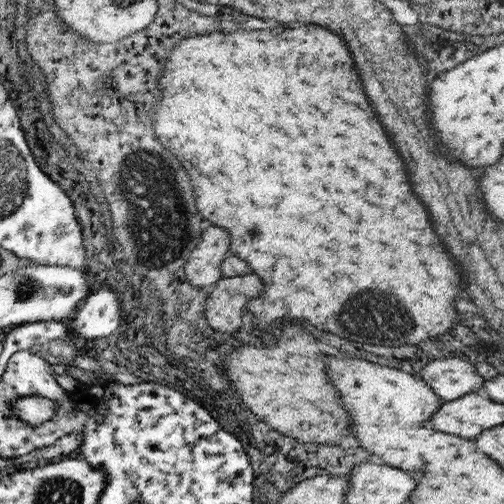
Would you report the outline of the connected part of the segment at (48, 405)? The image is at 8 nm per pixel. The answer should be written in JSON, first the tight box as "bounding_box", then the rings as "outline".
{"bounding_box":[10,395,57,426],"outline":[[[34,395],[17,398],[10,408],[13,409],[14,416],[30,426],[41,426],[57,414],[52,400]]]}

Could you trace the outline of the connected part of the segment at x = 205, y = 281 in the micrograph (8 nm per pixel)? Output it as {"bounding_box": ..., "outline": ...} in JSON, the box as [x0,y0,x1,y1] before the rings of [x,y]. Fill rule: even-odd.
{"bounding_box":[184,226,232,288],"outline":[[[218,226],[207,228],[201,244],[184,264],[189,283],[199,288],[212,288],[223,277],[221,262],[228,254],[232,254],[228,246],[230,234],[224,228]]]}

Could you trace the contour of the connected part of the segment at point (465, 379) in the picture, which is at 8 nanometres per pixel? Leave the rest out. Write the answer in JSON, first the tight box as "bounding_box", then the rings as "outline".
{"bounding_box":[419,358,485,401],"outline":[[[458,358],[432,360],[422,368],[419,378],[425,380],[443,401],[456,400],[472,392],[481,393],[485,382],[472,364]]]}

